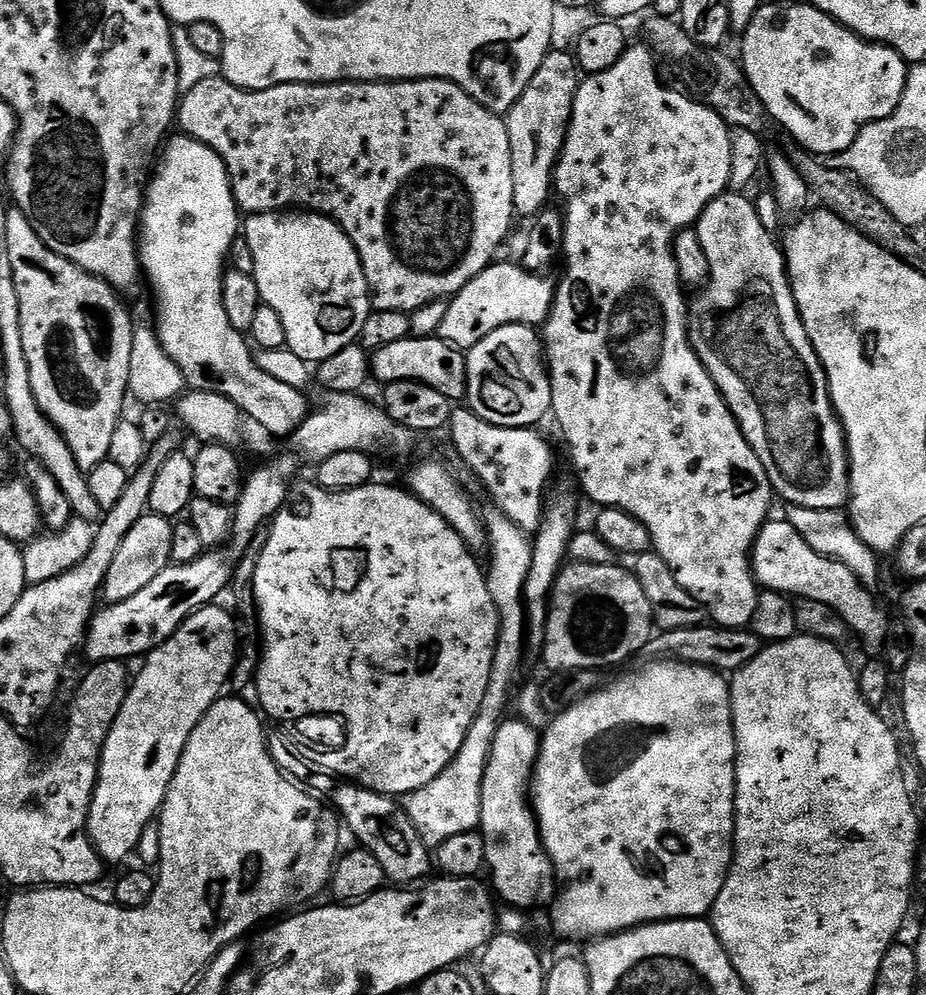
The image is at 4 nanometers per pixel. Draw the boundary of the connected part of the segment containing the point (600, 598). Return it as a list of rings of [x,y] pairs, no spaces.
[[[565,563],[560,577],[552,588],[552,599],[548,606],[548,629],[542,649],[542,657],[557,672],[591,672],[605,670],[615,664],[624,664],[632,655],[643,653],[654,635],[654,621],[646,590],[631,571],[614,564]]]

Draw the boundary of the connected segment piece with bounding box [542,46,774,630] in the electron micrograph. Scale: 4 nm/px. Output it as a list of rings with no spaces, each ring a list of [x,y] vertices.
[[[636,46],[629,47],[628,51],[622,54],[622,58],[618,58],[618,62],[614,62],[614,66],[610,66],[610,70],[602,70],[593,76],[585,75],[580,82],[580,88],[576,92],[574,98],[574,110],[572,111],[572,121],[568,127],[566,134],[566,142],[564,149],[560,155],[560,161],[556,163],[556,175],[554,177],[554,192],[558,197],[564,199],[562,203],[562,211],[564,213],[564,251],[562,253],[562,268],[564,264],[564,277],[559,277],[556,286],[556,297],[552,303],[552,309],[548,315],[546,323],[542,328],[542,340],[546,345],[546,367],[552,377],[552,410],[551,415],[556,416],[556,420],[560,423],[560,432],[564,435],[564,440],[568,443],[568,452],[572,455],[572,464],[576,467],[576,476],[580,479],[580,484],[584,487],[584,492],[590,499],[596,503],[600,508],[621,508],[626,510],[626,514],[630,514],[634,518],[638,518],[638,522],[642,522],[642,526],[646,526],[646,530],[650,530],[650,538],[652,539],[652,548],[663,558],[666,566],[670,566],[670,570],[674,570],[674,578],[678,578],[678,583],[682,585],[682,590],[686,590],[686,594],[690,594],[704,607],[707,619],[713,625],[721,628],[738,628],[741,630],[747,629],[751,625],[754,618],[755,607],[758,606],[760,592],[756,583],[756,575],[752,573],[752,547],[756,541],[756,536],[764,527],[766,521],[769,519],[770,513],[768,511],[772,508],[772,500],[774,501],[774,493],[772,491],[772,483],[766,474],[766,470],[762,466],[762,462],[758,458],[758,454],[754,454],[754,450],[750,446],[750,442],[746,442],[746,438],[742,434],[742,430],[738,426],[738,422],[734,418],[734,414],[726,406],[726,402],[722,398],[722,394],[718,390],[718,386],[714,386],[714,378],[710,378],[710,374],[706,370],[706,366],[702,366],[702,362],[698,358],[698,354],[692,349],[692,344],[688,340],[688,306],[689,301],[684,300],[684,292],[686,293],[685,285],[680,283],[680,275],[678,274],[678,262],[674,258],[674,250],[672,243],[675,242],[677,234],[684,231],[686,228],[691,228],[699,220],[700,215],[704,213],[704,207],[710,203],[714,198],[723,196],[725,192],[729,191],[729,184],[731,182],[731,136],[730,125],[722,119],[714,110],[710,110],[706,105],[700,103],[699,100],[693,98],[691,95],[683,96],[680,92],[675,92],[672,88],[667,88],[666,85],[660,81],[660,76],[656,73],[657,57],[654,55],[653,49],[648,46],[644,48],[636,48]]]

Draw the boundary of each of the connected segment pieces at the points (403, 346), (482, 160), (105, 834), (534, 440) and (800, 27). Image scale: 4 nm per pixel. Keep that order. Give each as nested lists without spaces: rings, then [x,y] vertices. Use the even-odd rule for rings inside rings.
[[[408,335],[402,342],[393,342],[385,348],[375,349],[370,360],[370,372],[380,379],[381,385],[417,380],[426,386],[434,386],[438,394],[446,394],[453,402],[465,399],[468,390],[468,361],[465,353],[436,336]]]
[[[223,75],[211,76],[202,82],[198,82],[198,86],[194,86],[194,90],[183,93],[182,99],[178,105],[178,128],[181,133],[190,138],[194,138],[198,142],[202,142],[206,146],[210,146],[210,150],[217,152],[222,158],[222,162],[228,171],[228,177],[232,183],[232,198],[236,201],[236,207],[241,213],[257,216],[263,212],[279,212],[281,210],[307,210],[309,212],[318,212],[321,216],[330,216],[341,230],[347,234],[354,242],[354,246],[360,255],[362,262],[362,270],[366,274],[366,282],[368,283],[368,291],[372,297],[372,307],[377,312],[382,310],[398,310],[399,312],[414,313],[422,306],[426,306],[435,300],[448,300],[462,290],[462,286],[466,286],[478,274],[482,274],[482,270],[486,270],[489,264],[497,259],[496,251],[500,248],[500,243],[508,236],[508,231],[512,228],[512,216],[516,212],[514,206],[514,170],[510,162],[510,134],[508,133],[508,125],[503,115],[486,110],[486,106],[482,106],[474,98],[470,98],[470,94],[466,94],[466,90],[462,90],[458,85],[450,83],[448,80],[394,80],[391,82],[341,82],[338,84],[279,84],[273,88],[263,88],[257,92],[251,92],[248,88],[239,88],[225,80]]]
[[[213,602],[207,608],[199,608],[173,636],[162,642],[154,651],[149,652],[140,673],[135,673],[131,681],[126,702],[118,710],[118,718],[110,730],[100,755],[100,773],[96,779],[96,789],[92,795],[92,805],[88,815],[88,837],[96,853],[109,865],[132,856],[137,851],[139,839],[148,824],[157,819],[160,807],[168,793],[170,782],[176,773],[182,750],[198,722],[210,710],[210,706],[221,699],[220,692],[232,679],[232,670],[238,657],[238,639],[235,632],[233,613],[226,607],[219,608]]]
[[[467,406],[453,407],[446,429],[461,460],[496,499],[495,507],[504,512],[514,526],[529,534],[536,533],[544,520],[546,497],[550,492],[548,483],[556,464],[551,446],[536,431],[535,427],[508,428],[504,424],[493,424],[491,419]]]
[[[765,3],[742,33],[742,40],[744,53],[739,53],[738,59],[750,86],[754,86],[754,94],[758,94],[769,117],[817,157],[831,158],[844,152],[866,125],[892,116],[898,102],[902,102],[909,70],[905,60],[893,48],[857,36],[811,3],[796,4],[793,8],[788,4]]]

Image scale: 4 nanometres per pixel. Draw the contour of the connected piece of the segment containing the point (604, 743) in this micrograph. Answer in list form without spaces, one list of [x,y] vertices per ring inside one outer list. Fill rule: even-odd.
[[[661,658],[641,665],[637,672],[628,672],[608,685],[605,683],[577,704],[563,709],[557,715],[560,717],[548,729],[543,729],[540,737],[540,753],[530,777],[530,803],[536,813],[540,841],[548,852],[552,871],[568,883],[552,908],[552,928],[568,940],[587,941],[614,932],[627,932],[642,924],[707,917],[732,865],[732,841],[736,834],[736,735],[732,729],[729,681],[703,664],[684,664],[681,660]]]

